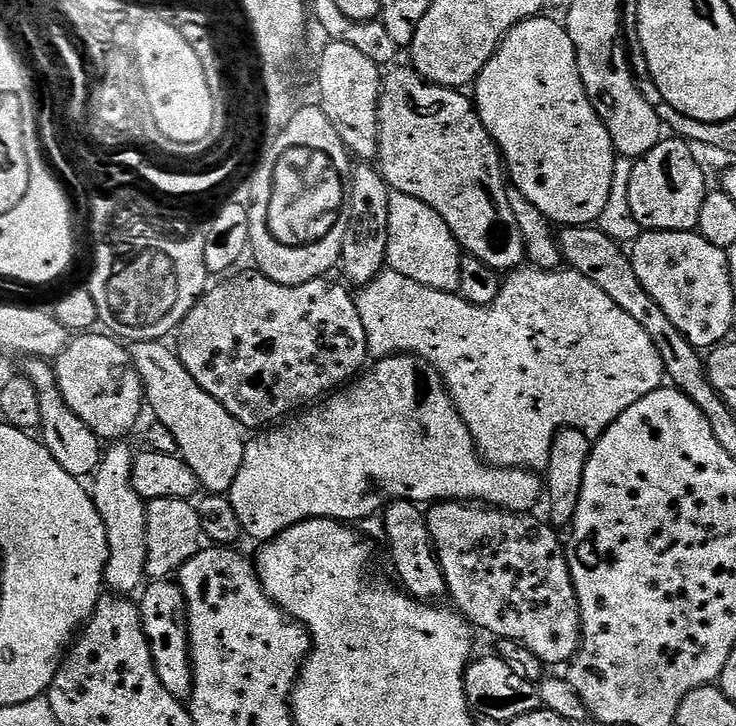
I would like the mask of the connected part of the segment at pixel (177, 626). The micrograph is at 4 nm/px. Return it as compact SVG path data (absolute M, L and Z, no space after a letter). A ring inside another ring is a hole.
M171 579L152 580L143 589L138 603L144 633L150 642L150 654L154 658L154 670L158 670L162 686L166 686L174 698L182 702L191 701L192 648L188 645L188 603L184 591Z

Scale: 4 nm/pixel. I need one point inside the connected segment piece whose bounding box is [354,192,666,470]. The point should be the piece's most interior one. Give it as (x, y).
(553, 351)

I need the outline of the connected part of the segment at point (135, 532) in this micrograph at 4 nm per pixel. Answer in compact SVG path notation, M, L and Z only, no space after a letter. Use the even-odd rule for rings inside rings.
M124 442L113 443L109 447L112 449L109 452L107 449L101 455L100 467L94 473L94 479L91 481L93 484L90 484L91 498L96 503L98 514L106 526L108 561L106 562L106 570L104 571L104 582L116 594L139 593L148 576L148 571L146 570L146 518L148 517L148 509L146 507L146 501L138 494L138 490L134 490L134 482L132 481L134 452L133 449L128 449L126 445L127 443Z

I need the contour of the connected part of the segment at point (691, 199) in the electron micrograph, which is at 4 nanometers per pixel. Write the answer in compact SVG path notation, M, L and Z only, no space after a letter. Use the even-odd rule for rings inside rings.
M683 138L661 139L645 156L634 163L630 176L630 207L641 229L650 232L690 232L698 229L698 214L702 214L702 202L709 194L710 185L704 181L704 172L696 161L693 145Z

